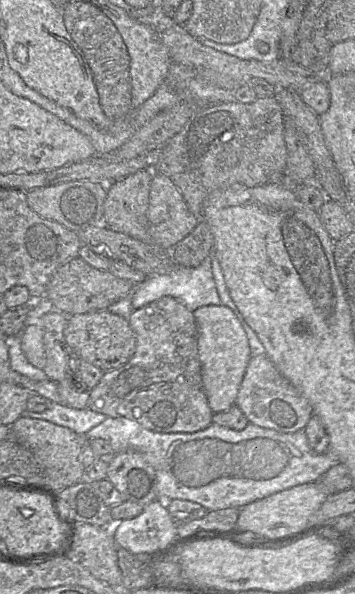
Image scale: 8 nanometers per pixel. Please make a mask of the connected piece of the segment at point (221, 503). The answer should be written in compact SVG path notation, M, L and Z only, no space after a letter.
M54 402L43 412L25 410L22 416L46 420L69 428L77 434L85 435L89 440L106 440L111 444L114 454L126 450L138 452L155 470L157 500L165 502L174 499L188 500L200 504L209 512L227 508L240 509L292 487L317 482L332 466L339 463L337 457L330 451L323 454L315 453L309 446L304 429L294 433L280 433L249 422L243 430L235 431L211 423L206 429L195 433L157 433L126 418L107 417L89 408L75 409Z

